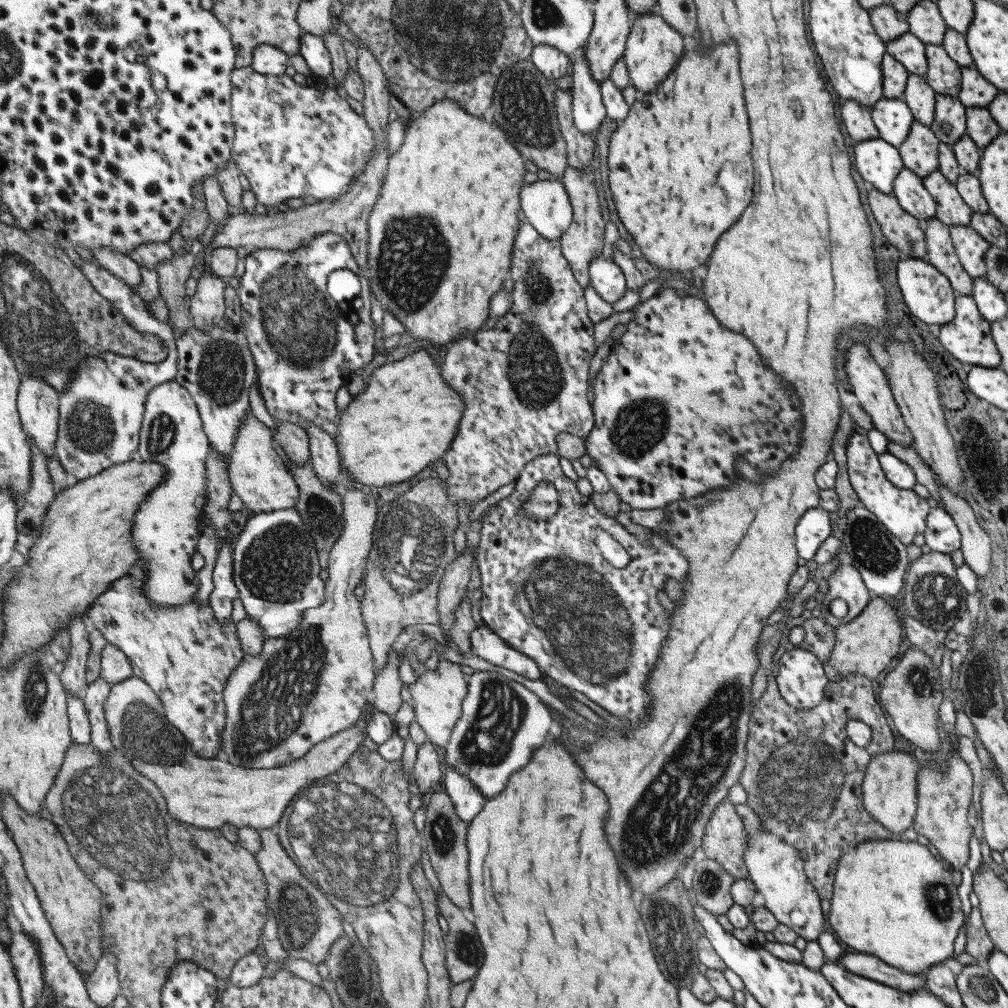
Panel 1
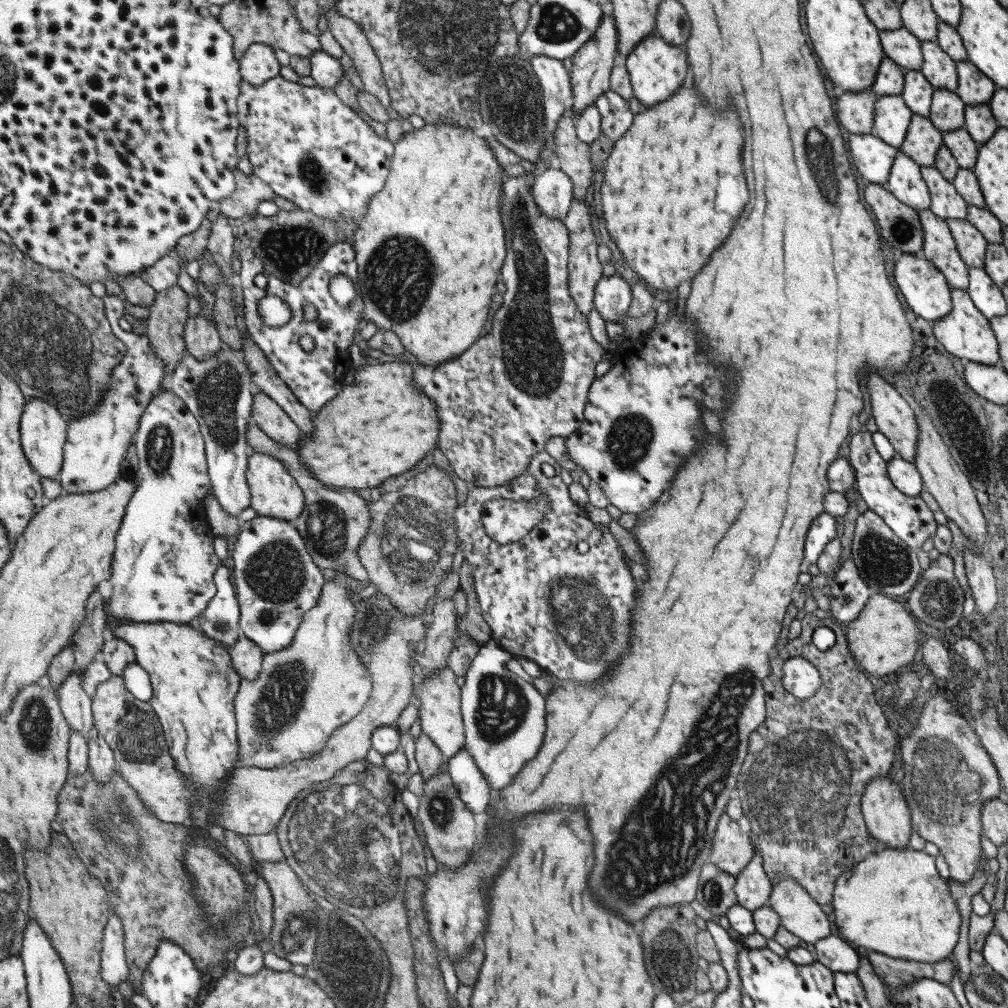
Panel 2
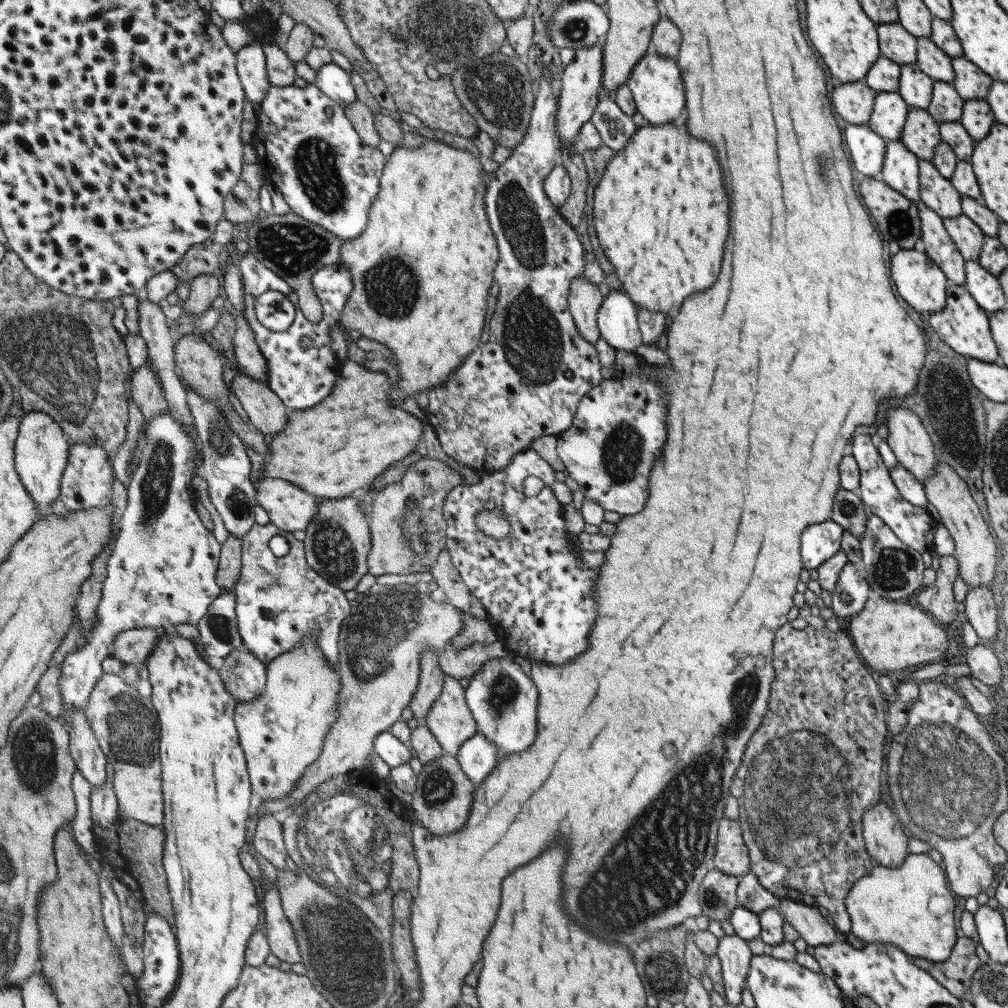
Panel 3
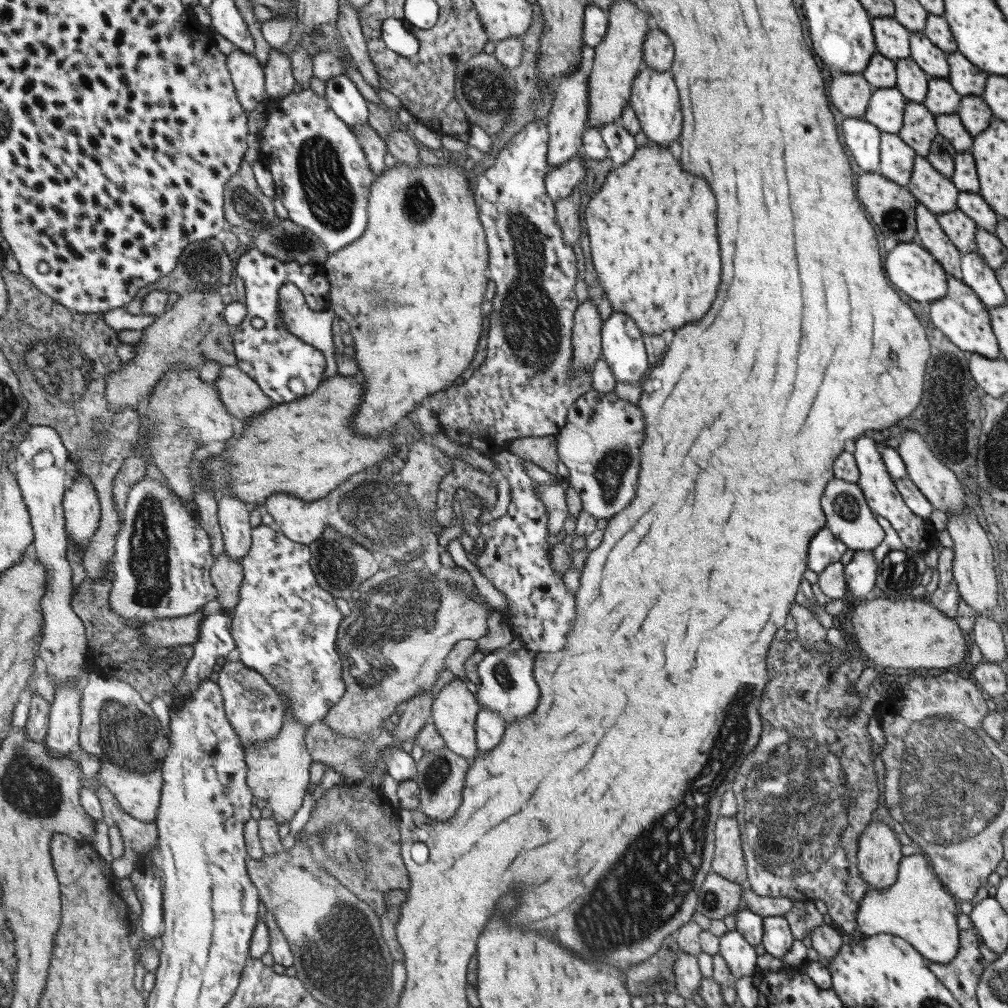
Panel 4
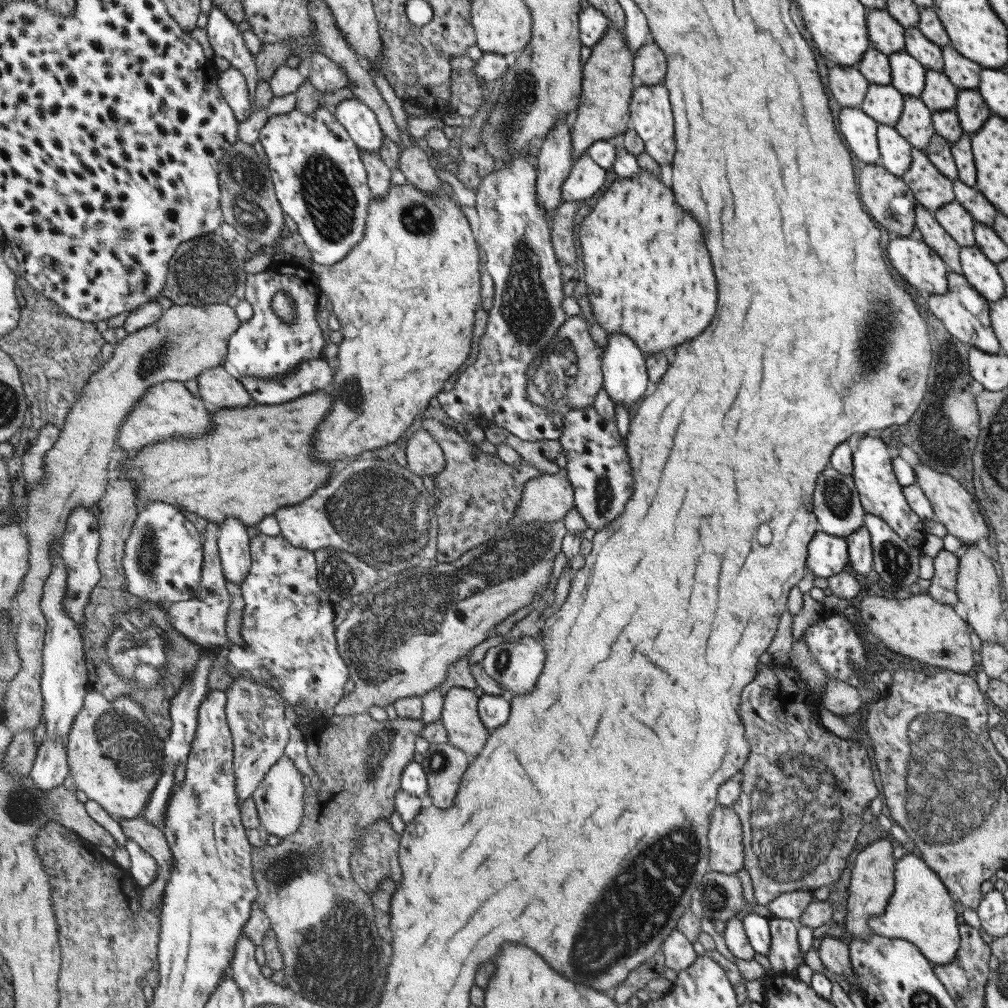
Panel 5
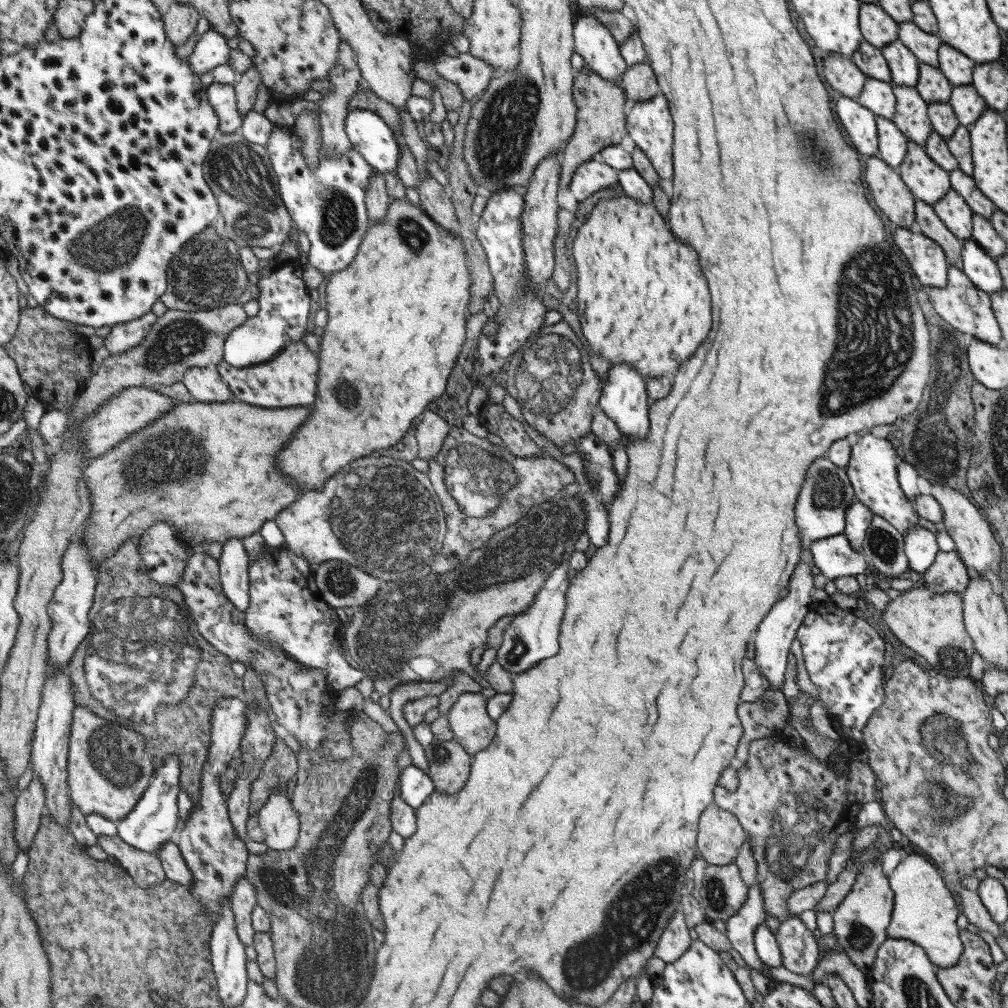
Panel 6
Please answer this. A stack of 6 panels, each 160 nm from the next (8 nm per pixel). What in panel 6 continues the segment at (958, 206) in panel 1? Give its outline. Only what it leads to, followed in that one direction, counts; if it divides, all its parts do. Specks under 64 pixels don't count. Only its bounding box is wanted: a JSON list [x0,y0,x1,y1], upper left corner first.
[896,140,950,205]

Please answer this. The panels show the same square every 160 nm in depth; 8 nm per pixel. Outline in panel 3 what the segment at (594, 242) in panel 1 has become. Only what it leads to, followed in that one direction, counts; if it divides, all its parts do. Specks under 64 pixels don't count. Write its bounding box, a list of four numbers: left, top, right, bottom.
[566,272,603,345]

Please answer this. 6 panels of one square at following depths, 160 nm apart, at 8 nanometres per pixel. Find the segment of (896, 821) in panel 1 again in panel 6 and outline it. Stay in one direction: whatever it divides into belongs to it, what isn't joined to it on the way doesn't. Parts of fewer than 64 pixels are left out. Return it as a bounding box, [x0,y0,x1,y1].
[831,862,893,972]

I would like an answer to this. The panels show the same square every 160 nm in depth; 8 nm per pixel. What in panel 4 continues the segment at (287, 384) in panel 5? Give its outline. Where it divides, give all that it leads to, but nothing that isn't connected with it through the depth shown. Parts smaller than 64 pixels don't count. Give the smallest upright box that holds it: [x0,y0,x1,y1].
[279,283,338,380]

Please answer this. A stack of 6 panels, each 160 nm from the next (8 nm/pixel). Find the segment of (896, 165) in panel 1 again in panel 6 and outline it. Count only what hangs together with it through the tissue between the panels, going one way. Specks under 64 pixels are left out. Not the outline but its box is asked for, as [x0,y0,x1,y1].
[835,97,878,158]

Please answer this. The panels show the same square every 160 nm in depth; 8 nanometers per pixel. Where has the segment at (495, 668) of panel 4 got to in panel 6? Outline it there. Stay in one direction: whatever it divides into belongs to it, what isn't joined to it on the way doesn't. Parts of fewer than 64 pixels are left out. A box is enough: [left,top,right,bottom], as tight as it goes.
[495,561,570,676]

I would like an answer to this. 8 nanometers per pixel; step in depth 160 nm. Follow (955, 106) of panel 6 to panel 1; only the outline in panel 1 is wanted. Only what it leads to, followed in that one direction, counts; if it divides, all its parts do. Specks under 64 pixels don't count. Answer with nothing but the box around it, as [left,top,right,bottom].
[964,107,1001,150]

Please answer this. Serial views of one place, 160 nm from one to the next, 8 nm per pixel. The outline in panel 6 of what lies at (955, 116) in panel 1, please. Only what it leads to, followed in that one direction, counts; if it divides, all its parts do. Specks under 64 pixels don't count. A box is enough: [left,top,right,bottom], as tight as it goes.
[914,63,953,104]

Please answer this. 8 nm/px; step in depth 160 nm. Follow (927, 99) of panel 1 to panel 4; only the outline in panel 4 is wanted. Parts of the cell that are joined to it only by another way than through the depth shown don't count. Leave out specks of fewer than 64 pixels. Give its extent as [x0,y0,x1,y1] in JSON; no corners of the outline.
[894,57,928,103]

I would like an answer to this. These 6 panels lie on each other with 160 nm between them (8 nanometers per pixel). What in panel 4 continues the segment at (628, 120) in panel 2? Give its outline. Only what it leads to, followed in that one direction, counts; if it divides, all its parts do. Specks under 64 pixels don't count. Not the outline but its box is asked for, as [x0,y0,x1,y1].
[597,120,636,166]

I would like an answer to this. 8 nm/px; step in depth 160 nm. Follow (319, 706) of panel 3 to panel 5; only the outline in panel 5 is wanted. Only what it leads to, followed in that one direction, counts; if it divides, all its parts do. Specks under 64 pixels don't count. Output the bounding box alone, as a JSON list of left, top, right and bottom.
[252,756,306,840]

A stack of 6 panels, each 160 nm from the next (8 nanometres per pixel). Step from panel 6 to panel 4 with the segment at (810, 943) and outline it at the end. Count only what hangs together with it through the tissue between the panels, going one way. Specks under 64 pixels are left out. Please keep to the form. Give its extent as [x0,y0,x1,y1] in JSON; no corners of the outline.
[762,916,794,959]

